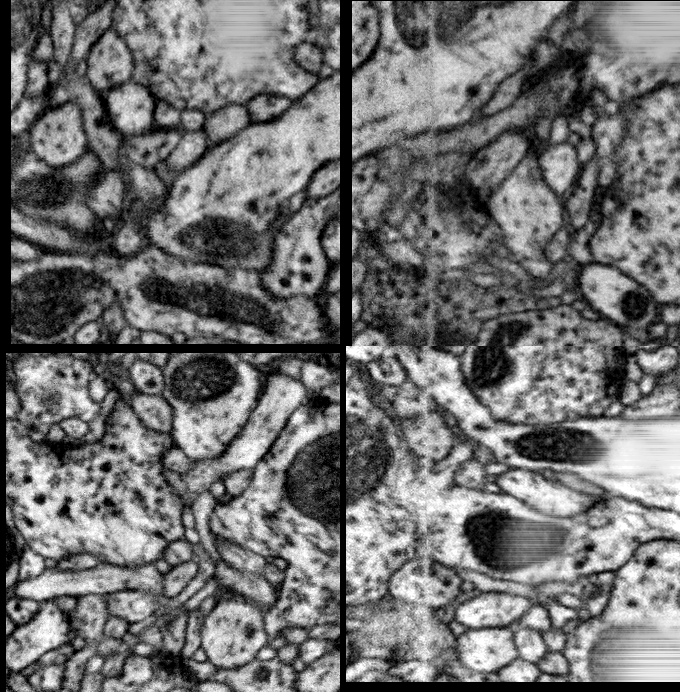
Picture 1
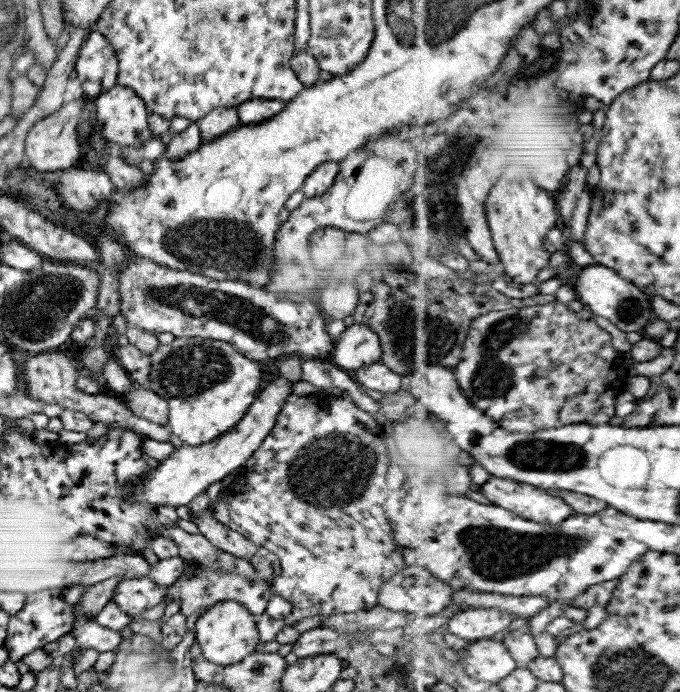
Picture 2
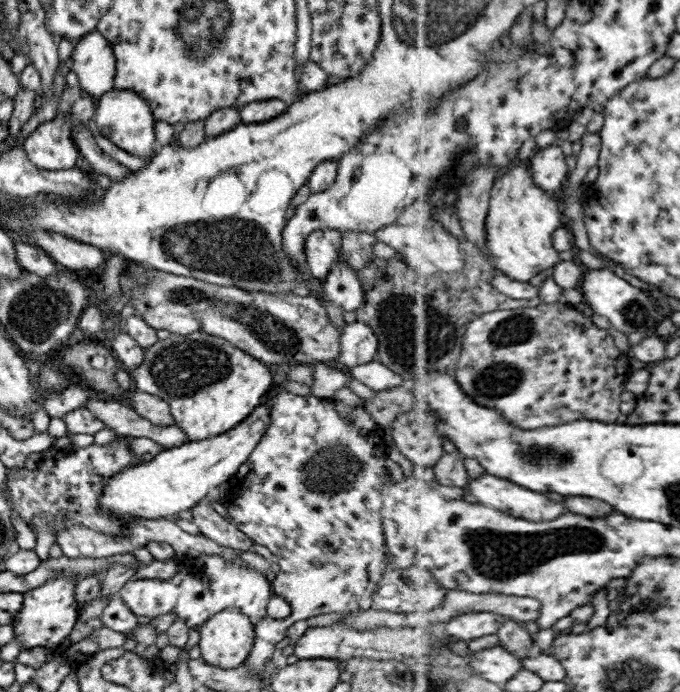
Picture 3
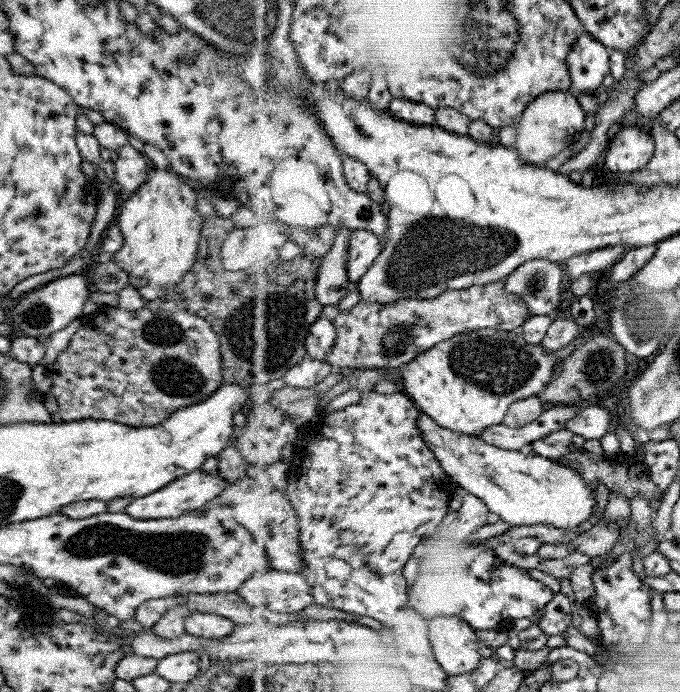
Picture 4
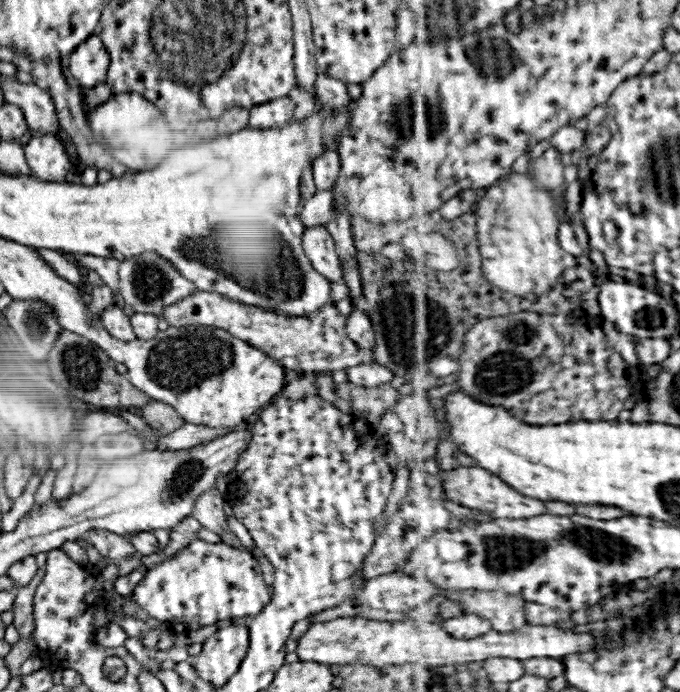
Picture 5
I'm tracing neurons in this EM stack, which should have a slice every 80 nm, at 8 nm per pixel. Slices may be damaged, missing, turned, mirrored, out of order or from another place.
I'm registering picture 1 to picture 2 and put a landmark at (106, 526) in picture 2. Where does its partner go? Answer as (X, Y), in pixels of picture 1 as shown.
(112, 533)

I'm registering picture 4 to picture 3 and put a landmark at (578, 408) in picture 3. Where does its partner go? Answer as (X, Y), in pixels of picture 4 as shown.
(101, 408)

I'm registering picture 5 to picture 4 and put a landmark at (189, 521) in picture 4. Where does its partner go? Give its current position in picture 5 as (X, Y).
(490, 521)

